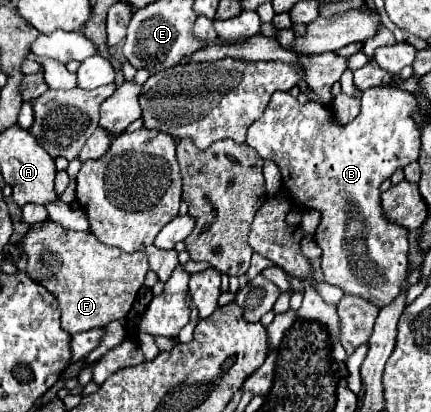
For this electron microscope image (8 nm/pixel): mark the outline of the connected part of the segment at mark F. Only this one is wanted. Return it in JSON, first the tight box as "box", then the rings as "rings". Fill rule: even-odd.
{"box":[22,219,148,335],"rings":[[[50,219],[42,221],[40,227],[30,227],[22,243],[28,257],[26,271],[36,283],[54,293],[62,311],[60,325],[70,335],[124,319],[132,309],[148,271],[146,251],[126,253],[118,247],[100,243],[90,231],[66,231]]]}

